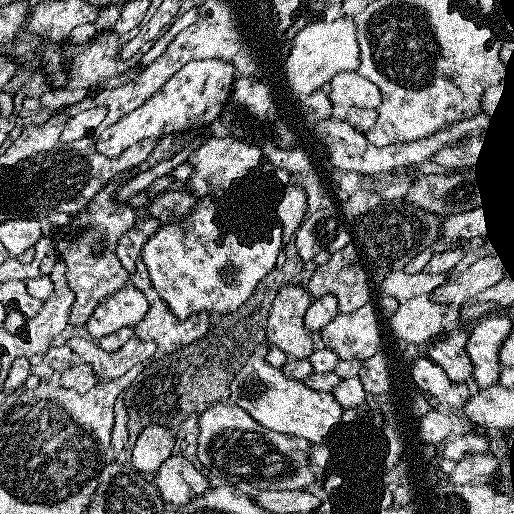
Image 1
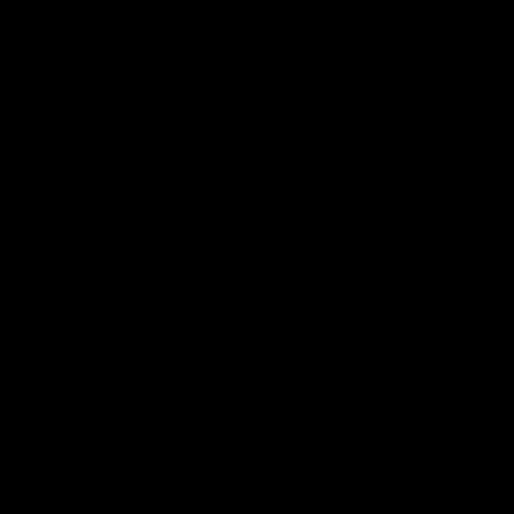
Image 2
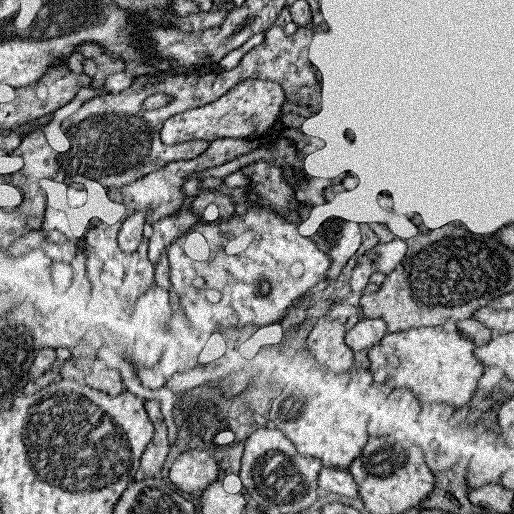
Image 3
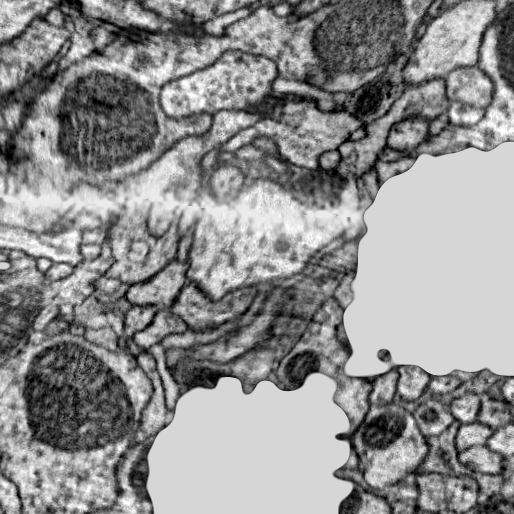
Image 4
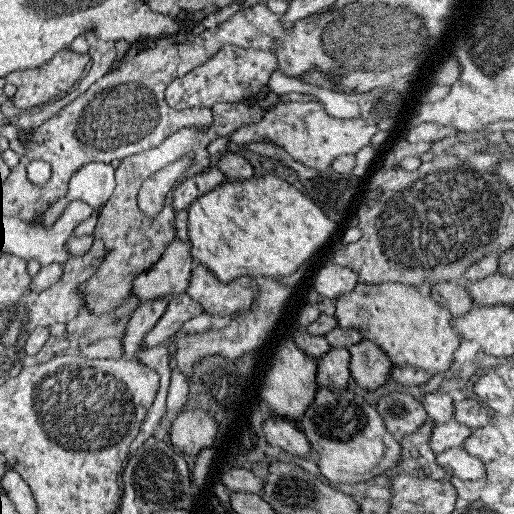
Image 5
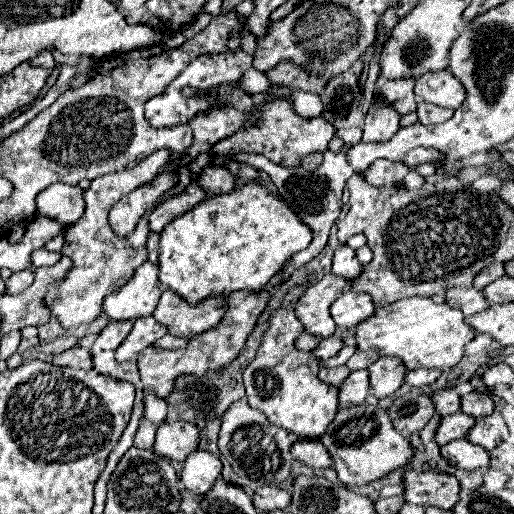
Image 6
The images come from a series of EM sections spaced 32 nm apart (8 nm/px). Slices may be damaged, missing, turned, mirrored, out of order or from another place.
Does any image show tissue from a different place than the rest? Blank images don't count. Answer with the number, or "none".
none

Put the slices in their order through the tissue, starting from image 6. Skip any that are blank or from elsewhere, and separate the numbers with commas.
6, 5, 4, 3, 1

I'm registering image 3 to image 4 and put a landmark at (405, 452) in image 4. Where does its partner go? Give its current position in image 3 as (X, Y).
(410, 488)

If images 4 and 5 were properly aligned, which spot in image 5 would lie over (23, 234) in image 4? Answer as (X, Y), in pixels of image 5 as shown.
(11, 225)

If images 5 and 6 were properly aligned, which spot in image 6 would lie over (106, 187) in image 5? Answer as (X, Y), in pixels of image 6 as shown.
(74, 207)

